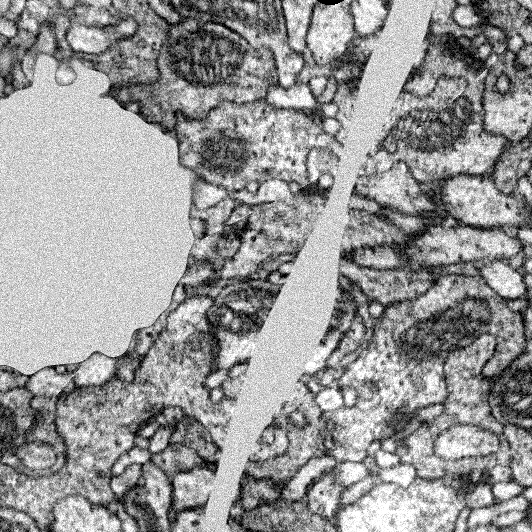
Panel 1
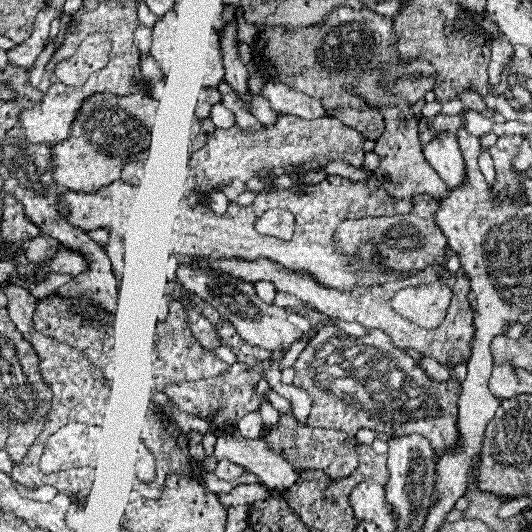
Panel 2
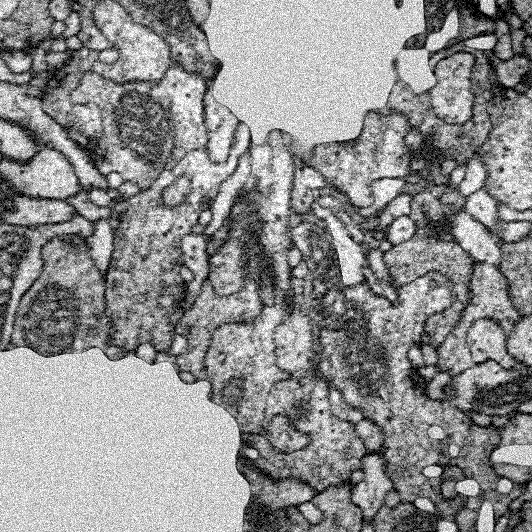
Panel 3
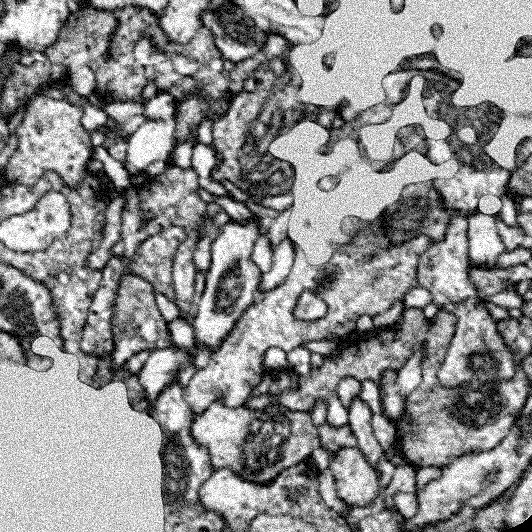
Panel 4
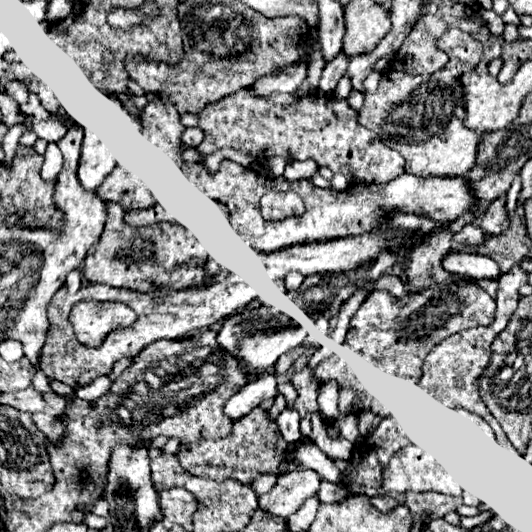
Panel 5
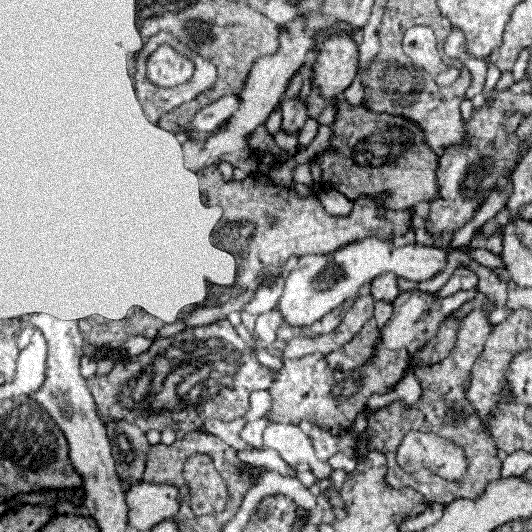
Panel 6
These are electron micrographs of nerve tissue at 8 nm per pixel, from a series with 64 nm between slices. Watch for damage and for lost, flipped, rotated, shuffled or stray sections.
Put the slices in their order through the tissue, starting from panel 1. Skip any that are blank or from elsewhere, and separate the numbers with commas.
1, 3, 5, 2, 4, 6

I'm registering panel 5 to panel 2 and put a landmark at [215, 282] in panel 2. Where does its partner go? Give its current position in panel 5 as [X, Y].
[337, 272]

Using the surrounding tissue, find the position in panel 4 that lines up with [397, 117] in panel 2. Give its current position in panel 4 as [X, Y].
[471, 316]

